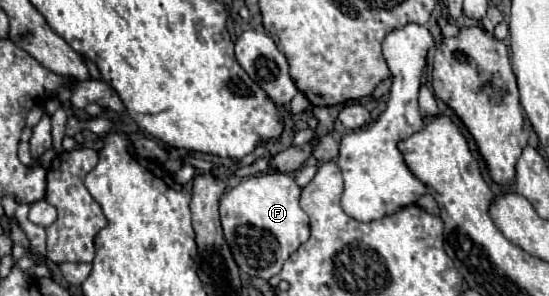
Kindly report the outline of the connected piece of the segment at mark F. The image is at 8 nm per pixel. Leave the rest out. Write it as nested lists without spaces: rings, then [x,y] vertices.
[[[269,170],[259,176],[249,176],[247,180],[237,184],[235,188],[231,188],[221,198],[219,214],[221,214],[225,240],[233,252],[235,262],[241,268],[241,272],[269,280],[281,272],[283,262],[309,238],[309,216],[299,206],[299,198],[301,198],[301,188],[295,182],[295,178],[291,174],[277,172],[277,170]]]

